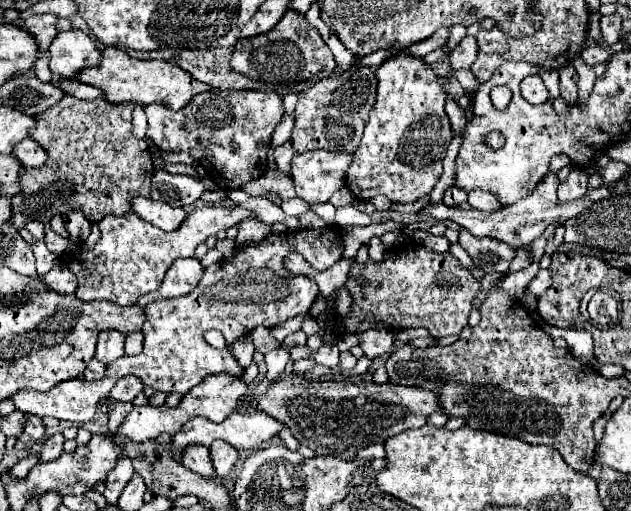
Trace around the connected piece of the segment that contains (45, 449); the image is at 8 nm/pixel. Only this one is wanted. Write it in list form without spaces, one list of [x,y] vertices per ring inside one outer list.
[[[62,433],[50,435],[50,437],[44,441],[44,445],[42,445],[40,460],[52,461],[52,459],[56,459],[56,457],[64,451],[64,441],[66,441],[66,439],[64,439]]]

